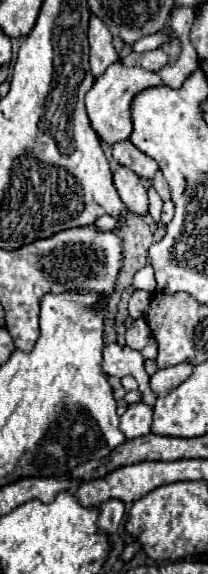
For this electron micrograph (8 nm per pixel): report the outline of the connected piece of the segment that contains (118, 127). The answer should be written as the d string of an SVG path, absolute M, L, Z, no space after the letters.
M115 61L111 67L107 67L107 71L103 73L103 77L97 79L95 85L89 89L89 93L85 95L87 113L89 113L91 125L97 131L97 135L105 143L109 143L109 145L113 145L117 141L125 141L131 135L131 131L133 131L131 101L143 89L157 87L157 85L163 85L163 81L153 71L141 69L141 67L125 67L121 61Z

